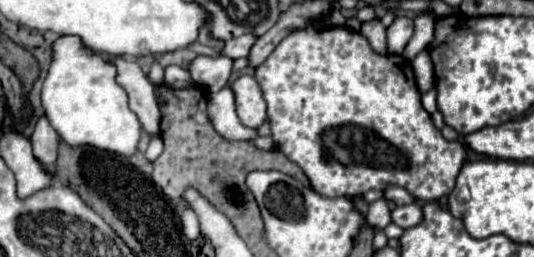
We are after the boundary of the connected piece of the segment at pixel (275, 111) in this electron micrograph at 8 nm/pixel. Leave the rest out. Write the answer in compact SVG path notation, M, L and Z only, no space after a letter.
M307 26L305 30L295 30L293 34L289 34L285 40L281 40L281 44L267 56L267 60L263 64L257 66L255 70L255 80L263 92L263 98L267 102L267 118L271 124L271 136L277 144L277 150L281 150L291 162L295 162L297 166L303 168L303 172L309 176L311 180L311 188L327 198L335 198L335 196L361 196L371 188L383 190L389 184L401 186L405 188L413 198L429 202L429 200L439 200L443 196L449 196L451 190L455 188L455 178L463 166L463 162L467 160L467 148L461 140L445 140L441 136L441 130L435 128L435 124L431 122L429 112L421 106L421 92L417 90L415 84L415 76L411 70L411 62L403 56L381 56L375 54L367 42L365 36L351 32L349 28L329 28L329 30L315 30L313 26Z

